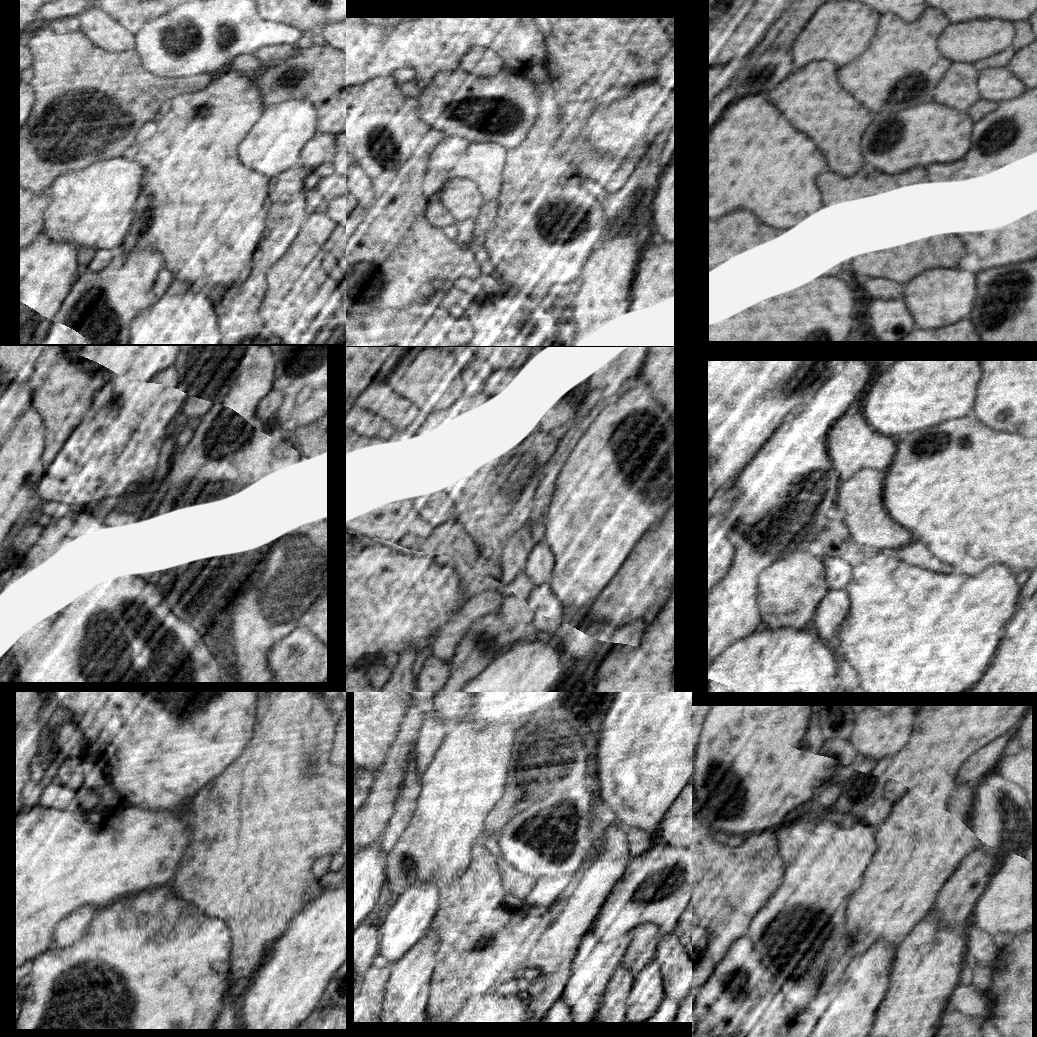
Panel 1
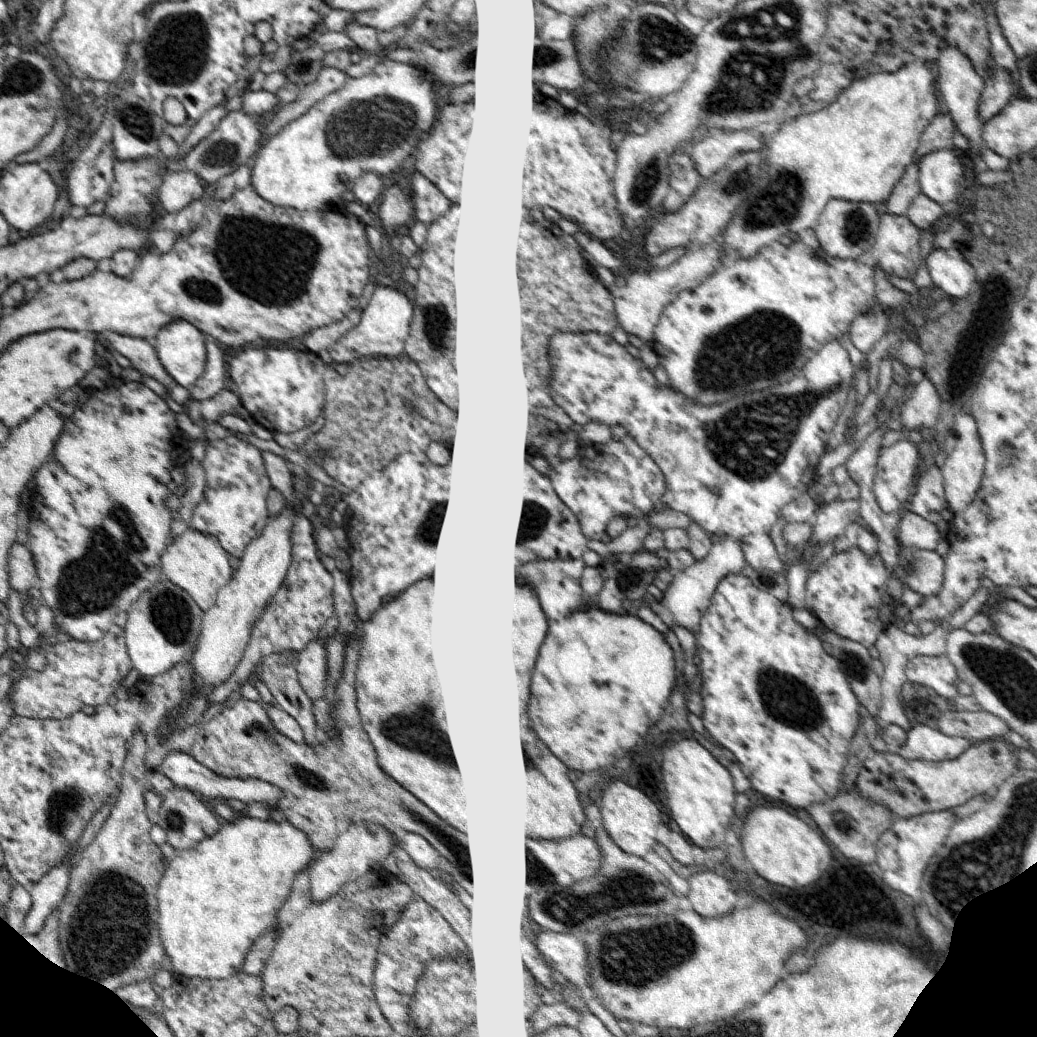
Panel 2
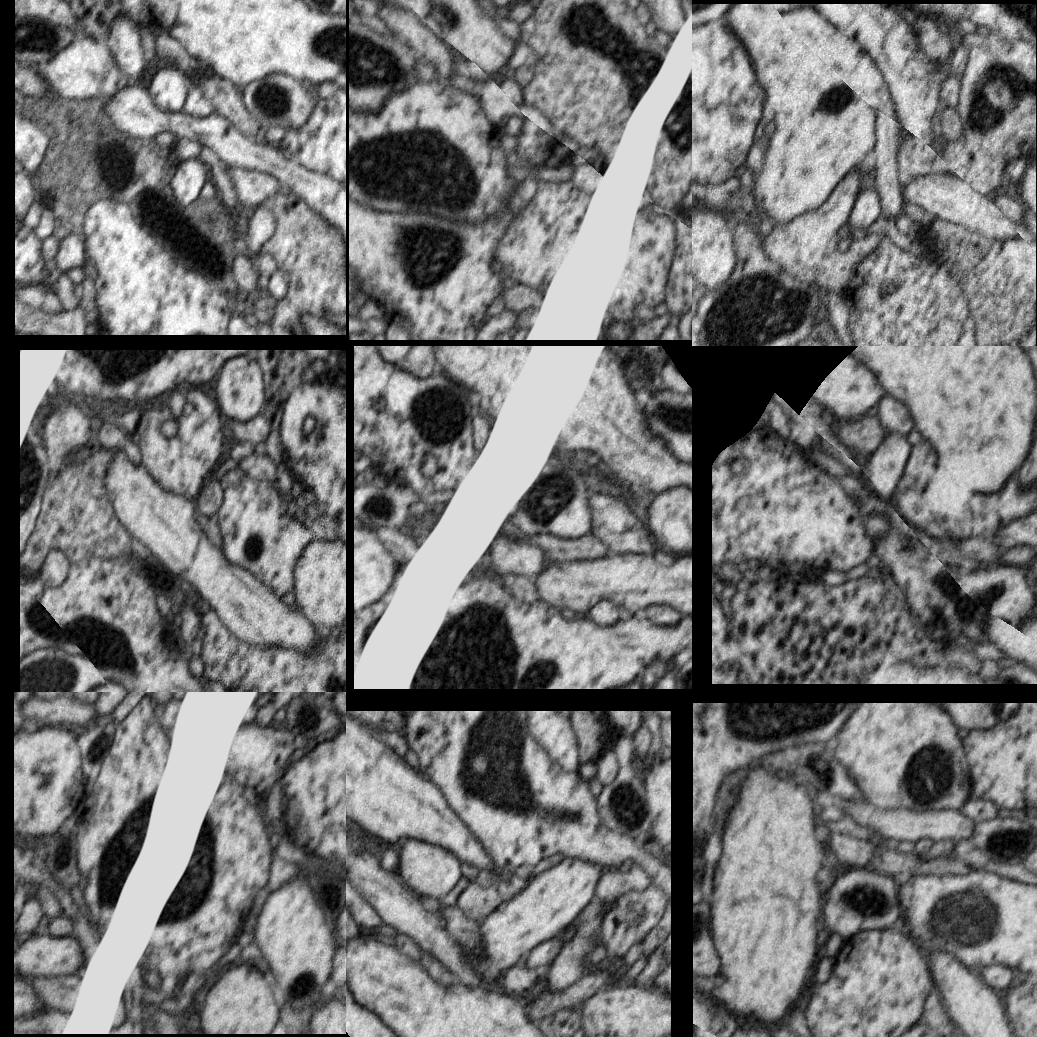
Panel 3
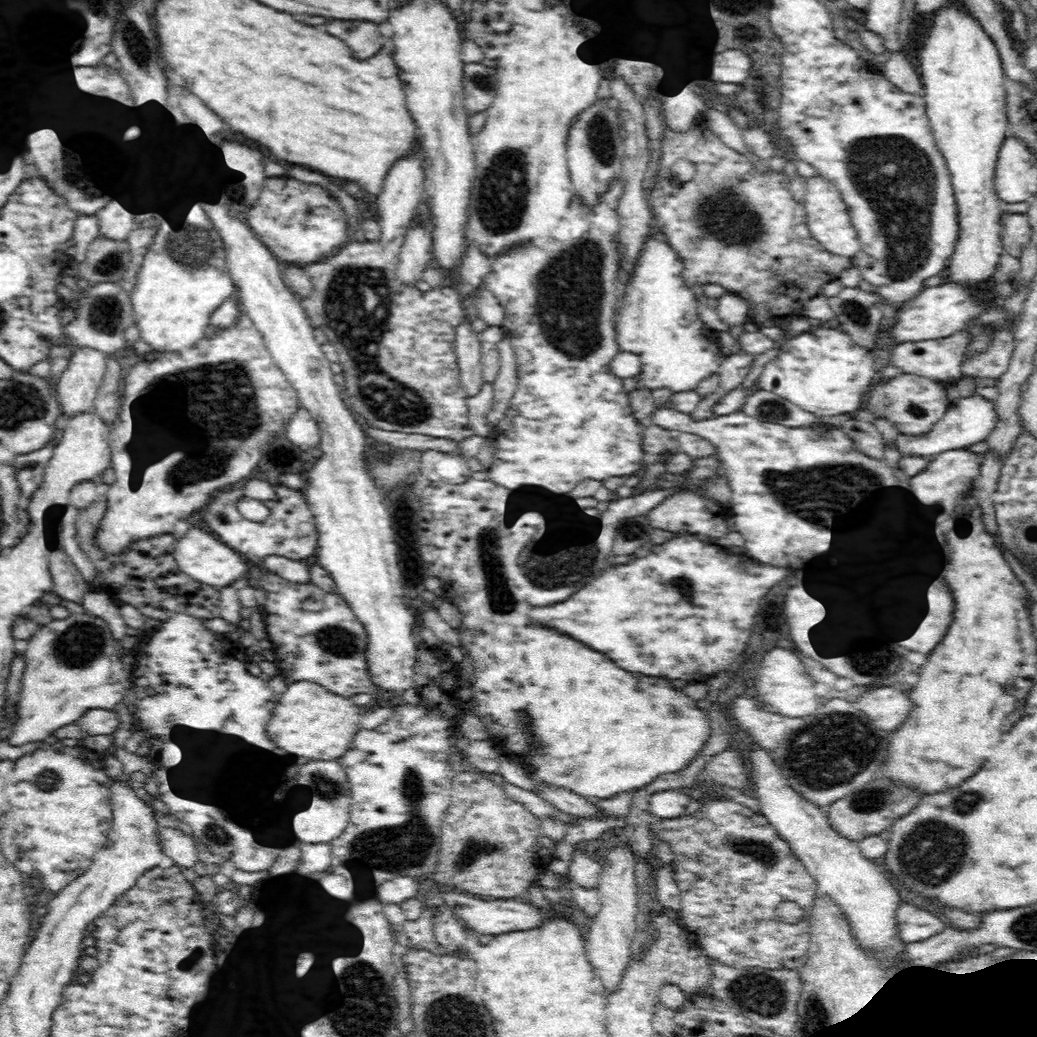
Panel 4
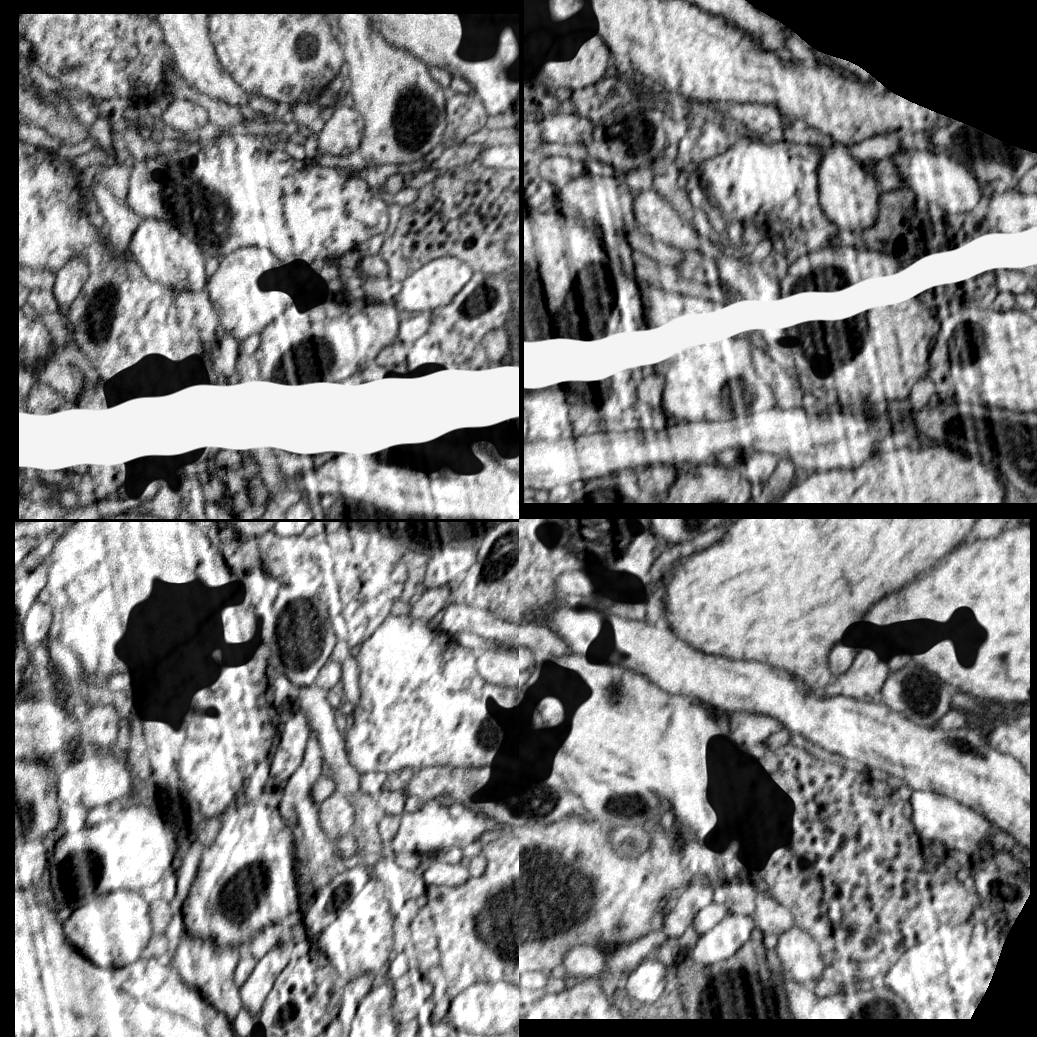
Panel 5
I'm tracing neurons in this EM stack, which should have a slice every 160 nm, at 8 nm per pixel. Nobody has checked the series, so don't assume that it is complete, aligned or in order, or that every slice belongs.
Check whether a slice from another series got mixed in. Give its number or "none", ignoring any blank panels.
1

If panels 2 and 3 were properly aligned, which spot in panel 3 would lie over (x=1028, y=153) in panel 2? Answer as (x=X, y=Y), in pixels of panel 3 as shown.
(x=75, y=102)

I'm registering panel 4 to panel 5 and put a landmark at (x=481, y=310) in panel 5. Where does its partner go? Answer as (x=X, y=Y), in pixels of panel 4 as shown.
(x=213, y=508)

